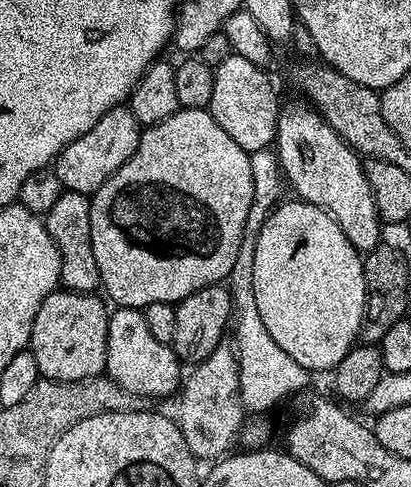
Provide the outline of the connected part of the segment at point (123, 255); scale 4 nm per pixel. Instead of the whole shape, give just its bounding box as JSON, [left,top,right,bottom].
[90,109,255,309]

